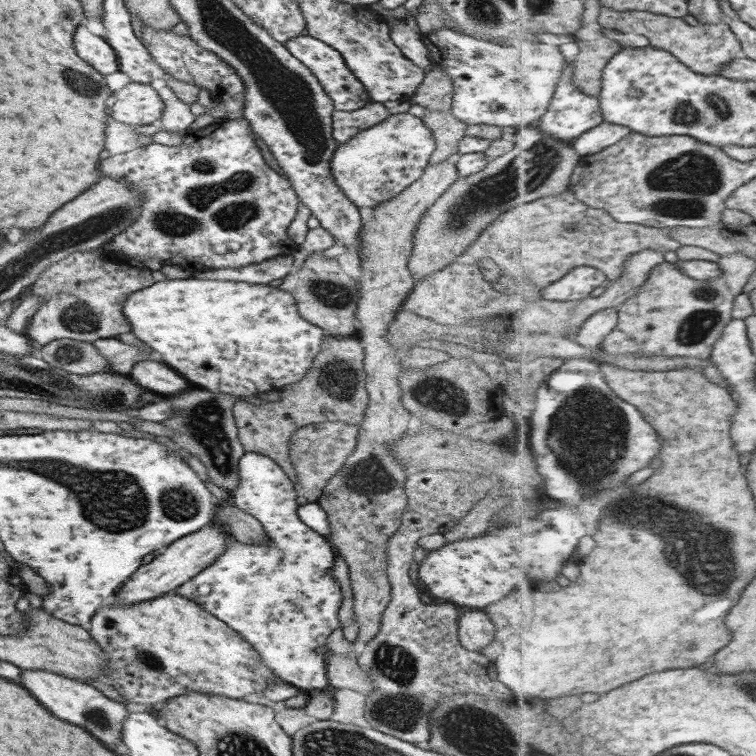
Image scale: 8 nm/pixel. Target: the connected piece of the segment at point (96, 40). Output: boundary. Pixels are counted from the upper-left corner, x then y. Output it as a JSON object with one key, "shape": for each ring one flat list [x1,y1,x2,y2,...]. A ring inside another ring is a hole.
{"shape":[[78,26,74,34,74,48,82,60,86,60,87,64,103,76,119,71,116,52,104,38,92,34,88,28]]}

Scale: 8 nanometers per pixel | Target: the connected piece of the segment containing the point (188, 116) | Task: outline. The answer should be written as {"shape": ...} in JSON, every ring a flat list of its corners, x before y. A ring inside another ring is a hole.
{"shape":[[167,87,158,90,158,95,164,103,161,116,163,130,178,132,181,136,186,136,187,132,192,130,191,124,195,121,190,105,184,104]]}

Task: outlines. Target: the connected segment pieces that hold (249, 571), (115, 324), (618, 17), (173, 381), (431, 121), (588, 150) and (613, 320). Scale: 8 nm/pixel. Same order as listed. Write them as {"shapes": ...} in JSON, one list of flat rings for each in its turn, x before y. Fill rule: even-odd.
{"shapes":[[[245,451,238,461,238,474,239,483,238,486,230,492,230,500,236,507,240,508,242,512,250,514,250,516,262,523,262,526,264,526,264,533,266,533,266,537,268,537,268,542,265,545,246,544,240,543,239,541,228,543,225,551,220,553,220,556,216,558,212,566,208,566,208,568,206,568,205,571,200,572,198,576,188,579,188,582,181,584,174,591,184,598,197,602,206,610,206,612,212,613,218,620,225,622,232,630,235,630,236,633,240,634,240,636,245,639,246,643,252,645,253,649,260,653,264,664,267,667,270,667,281,680,291,683,292,686,296,686,302,691,311,688,327,687,329,682,326,678,326,659,324,658,324,655,315,653,314,650,320,648,320,646,325,646,328,638,330,638,330,634,333,633,333,630,336,630,340,626,338,621,338,610,340,610,342,602,342,592,340,591,338,582,336,582,337,579,334,578,332,572,330,572,330,568,334,567,335,563,335,549,331,545,331,542,328,542,325,537,322,537,318,532,309,528,308,525,304,525,304,523,298,519,298,507,300,506,295,500,296,497,298,497,298,494,294,490,291,478,277,462,274,462,270,457,264,456,263,454]],[[103,249,74,252,49,266,32,283,32,294,42,296,44,302,28,322,24,333,37,346,58,339,93,343,98,339,116,338,119,334,131,332,123,313,128,297,154,283,151,270,142,260,128,259,121,254,109,255]],[[603,5,598,17,602,28,612,30,618,28,624,33,635,33,646,36,652,42,651,46,660,48,674,54,681,62,689,68,705,75,721,75,738,58,748,56,743,48,742,42,733,32,730,23,692,26,684,18,674,18,664,14,654,14,640,10,628,10,620,12,607,5]],[[152,359,136,361,129,376,138,385,158,394,159,398,196,388,192,382,165,363]],[[428,111,421,119,431,130,435,140,435,151,431,155,430,165,446,162,448,157,459,152,458,143,467,129,465,122,458,120,451,111]],[[606,121,578,137,574,141,574,146,582,157,598,155,606,148,618,144,618,141,626,138,632,132,633,130,627,126]],[[619,308,596,312,582,326,576,340,591,349,603,348,606,337,620,322]]]}

